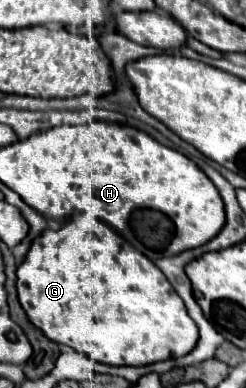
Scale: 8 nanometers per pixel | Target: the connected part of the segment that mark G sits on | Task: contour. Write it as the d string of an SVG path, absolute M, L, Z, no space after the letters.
M74 214L70 218L70 222L66 222L60 230L46 230L42 232L30 246L24 262L18 266L16 270L16 290L18 290L18 300L28 316L28 320L44 332L46 338L58 342L58 344L66 344L78 352L88 354L90 358L94 358L96 362L102 364L112 364L112 366L134 366L134 364L154 364L160 360L168 360L168 358L178 358L188 354L198 340L198 328L194 324L194 320L188 316L184 302L178 298L178 294L174 292L174 288L170 286L170 282L166 282L166 276L158 270L158 266L148 260L142 252L138 252L134 246L130 246L114 228L106 226L104 222L100 222L98 218L90 218L86 214Z

